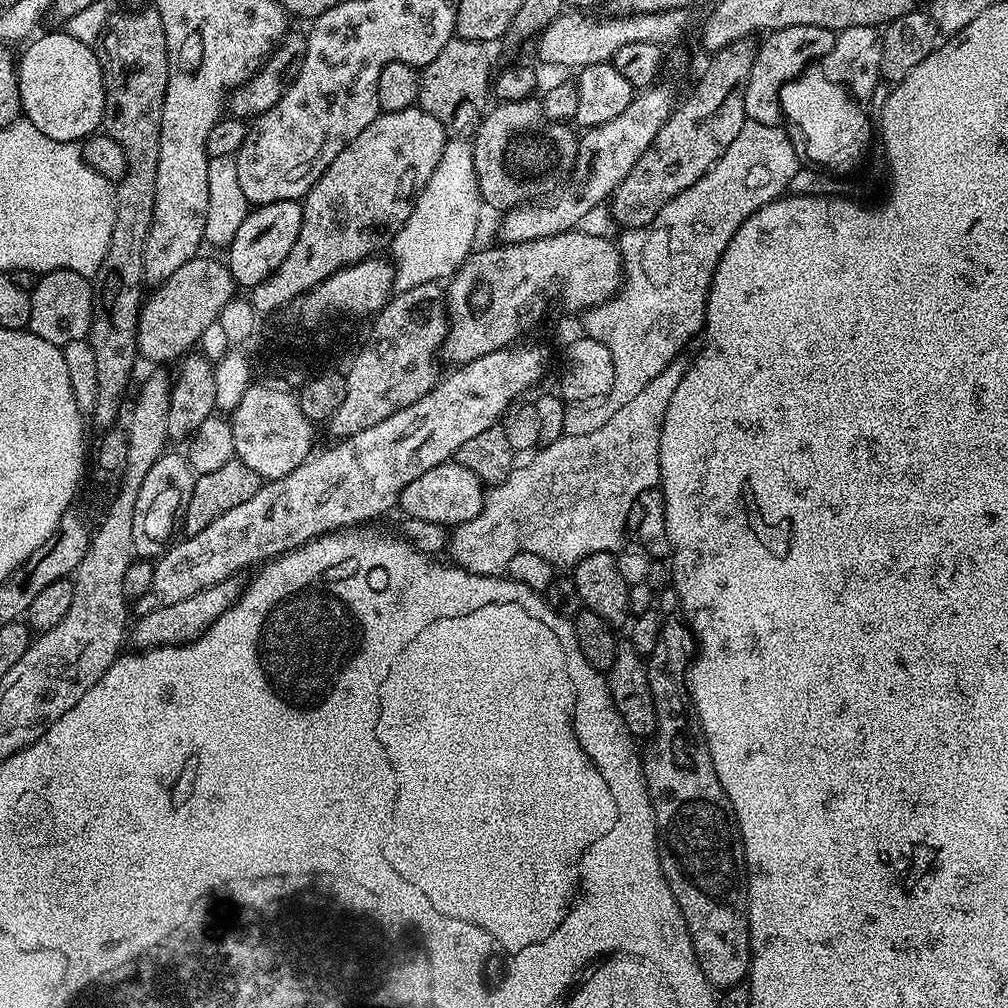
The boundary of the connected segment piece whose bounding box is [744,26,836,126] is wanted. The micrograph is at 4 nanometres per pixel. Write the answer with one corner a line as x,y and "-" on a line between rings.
786,26
777,32
769,32
759,41
754,58
754,70
750,70
750,82
746,82
744,114
748,120
762,126
777,126
782,115
779,91
786,82
803,74
806,68
823,61
836,41
836,33
822,26

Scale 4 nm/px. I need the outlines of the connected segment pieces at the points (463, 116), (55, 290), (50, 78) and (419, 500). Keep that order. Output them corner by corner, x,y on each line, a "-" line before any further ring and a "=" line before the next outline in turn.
453,38
450,42
446,42
446,46
442,46
434,62
423,65
420,72
418,104
430,114
434,114
438,122
442,122
445,133
471,133
486,115
494,67
492,68
491,62
488,61
488,52
484,48
487,47
478,40
=
74,270
43,273
30,293
30,322
27,331
46,338
46,342
63,346
85,339
92,321
92,285
89,277
=
63,30
48,32
45,36
37,35
28,45
24,56
19,57
20,66
20,97
24,107
24,116
46,138
54,138
58,142
83,141
93,135
101,127
104,119
104,69
99,55
94,53
93,45
78,42
78,38
70,38
70,34
=
449,462
434,466
434,470
426,470
426,474
414,478
414,482
410,482
410,486
400,492
398,504
401,509
404,507
405,517
445,526
459,526
470,522
470,518
478,518
485,495
486,488
480,483
478,474
466,470
466,466

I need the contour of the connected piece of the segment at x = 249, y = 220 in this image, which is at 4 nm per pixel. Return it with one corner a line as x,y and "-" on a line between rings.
300,200
261,204
249,211
242,226
238,226
238,234
234,234
234,242
226,249
228,269
241,289
250,290
258,286
258,282
262,282
274,270
278,270
278,266
282,266
286,254
290,254
294,242
298,242
303,213
304,206

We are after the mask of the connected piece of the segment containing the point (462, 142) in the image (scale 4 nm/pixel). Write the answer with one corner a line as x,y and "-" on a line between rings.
464,138
449,139
442,150
442,158
438,158
438,166
434,166
434,174
430,174
426,186
413,203
410,218
406,218
402,230
398,230
391,242
390,263
396,269
395,291
405,292
414,286
444,282
451,278
460,269
464,259
474,251
472,243
476,240
476,227
480,224
480,208
482,209
482,201
476,181
471,143

